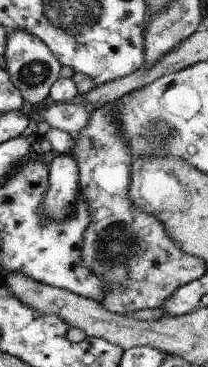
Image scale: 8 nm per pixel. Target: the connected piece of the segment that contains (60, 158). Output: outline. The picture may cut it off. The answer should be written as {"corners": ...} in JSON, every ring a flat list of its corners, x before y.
{"corners":[[71,153,55,156,49,165,49,187,43,198,43,217,66,218,72,211,81,190,79,166]]}

